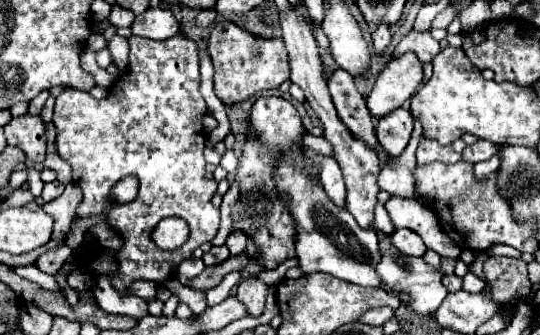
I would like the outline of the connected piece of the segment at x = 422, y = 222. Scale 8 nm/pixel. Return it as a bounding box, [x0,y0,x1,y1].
[384,195,460,259]

